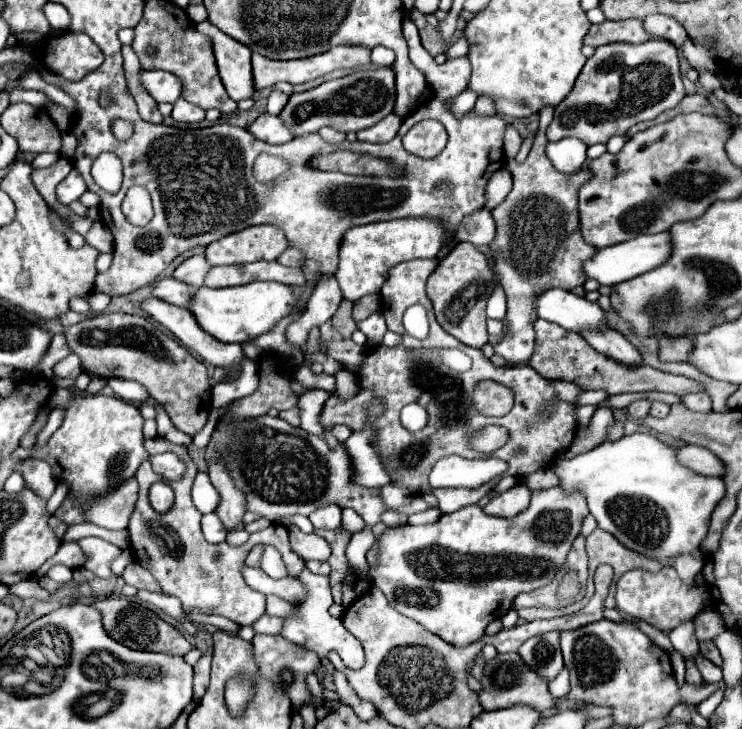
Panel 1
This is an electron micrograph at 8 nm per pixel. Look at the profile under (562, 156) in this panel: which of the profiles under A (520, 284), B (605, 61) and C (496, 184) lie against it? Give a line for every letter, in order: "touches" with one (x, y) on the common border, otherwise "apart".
A: touches (555, 167)
B: touches (570, 136)
C: apart

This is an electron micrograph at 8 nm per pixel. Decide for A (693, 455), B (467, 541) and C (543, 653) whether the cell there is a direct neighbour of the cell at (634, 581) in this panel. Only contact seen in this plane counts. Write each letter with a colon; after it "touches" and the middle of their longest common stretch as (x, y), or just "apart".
A: apart
B: apart
C: apart

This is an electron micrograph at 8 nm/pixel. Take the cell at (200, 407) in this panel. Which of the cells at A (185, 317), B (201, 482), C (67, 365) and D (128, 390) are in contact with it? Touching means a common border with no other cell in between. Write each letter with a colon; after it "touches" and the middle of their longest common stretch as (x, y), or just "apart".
A: touches (191, 352)
B: apart
C: touches (78, 359)
D: touches (133, 381)

